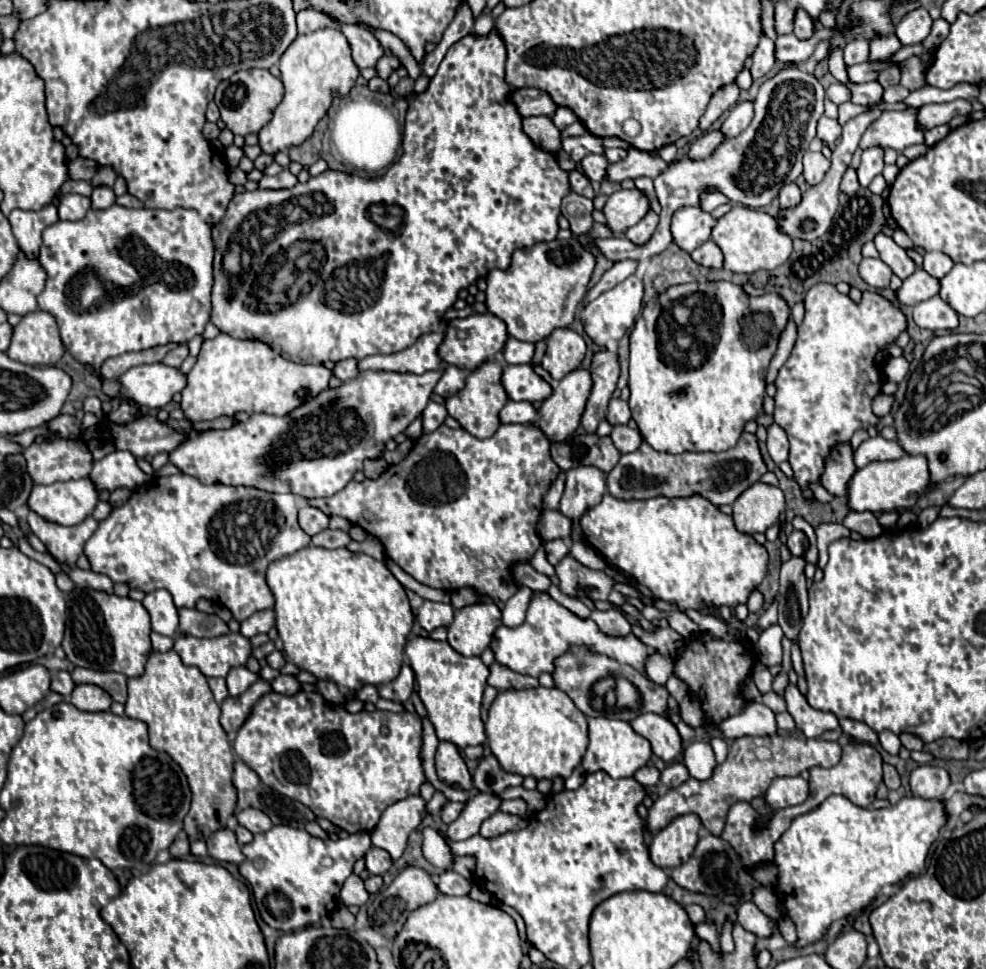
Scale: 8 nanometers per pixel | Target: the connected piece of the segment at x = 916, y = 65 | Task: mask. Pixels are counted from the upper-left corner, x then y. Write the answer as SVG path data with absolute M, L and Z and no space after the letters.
M911 56L909 60L903 62L901 68L901 86L907 90L921 90L925 86L925 68L921 66L917 56Z

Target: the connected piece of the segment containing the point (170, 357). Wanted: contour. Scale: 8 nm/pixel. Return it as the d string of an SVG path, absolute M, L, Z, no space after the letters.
M179 344L179 346L173 348L171 352L167 352L167 356L163 358L163 364L173 366L173 368L179 368L181 362L183 362L187 356L189 356L189 348L187 348L187 344Z

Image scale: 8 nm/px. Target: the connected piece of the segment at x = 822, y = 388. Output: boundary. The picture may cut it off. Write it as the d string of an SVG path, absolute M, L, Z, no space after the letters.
M815 284L805 296L805 318L799 326L799 336L789 360L781 366L775 380L775 424L779 424L791 442L789 464L793 468L795 482L801 486L801 494L805 500L815 502L815 494L809 488L811 484L821 484L819 476L823 476L823 464L831 454L835 444L849 442L857 430L867 430L869 426L879 424L879 416L873 414L871 404L875 396L881 394L883 388L883 368L885 362L877 362L877 352L889 344L895 344L901 332L907 330L905 314L881 296L875 290L865 290L861 302L853 302L847 294L837 292L833 284Z

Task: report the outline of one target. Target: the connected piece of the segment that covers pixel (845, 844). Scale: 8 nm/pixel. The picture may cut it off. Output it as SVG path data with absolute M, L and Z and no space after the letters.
M829 796L817 810L795 818L791 828L775 844L775 866L779 870L777 896L797 926L797 946L817 942L831 922L867 906L885 884L897 884L909 876L917 876L925 866L927 852L937 840L939 830L947 824L947 810L943 804L943 800L909 796L893 806L875 810L859 808L845 796Z

